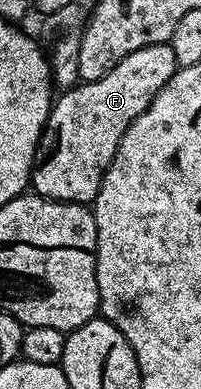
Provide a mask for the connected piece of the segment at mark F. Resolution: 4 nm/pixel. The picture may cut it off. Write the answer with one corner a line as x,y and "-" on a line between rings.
153,45
152,47
140,47
140,51
132,51
108,75
104,75
95,81
82,81
73,89
65,90
62,98
53,102
50,118
42,129
42,137
38,141
38,150
34,156
34,168
32,170
32,189
42,197
53,201
75,201
78,205
86,205
93,202
102,182
102,176
106,174
107,167
112,163
116,155
116,147
120,147
120,139
124,131
142,112
156,99
160,87
172,79
172,75
179,69
176,63
176,55
172,47
165,45

